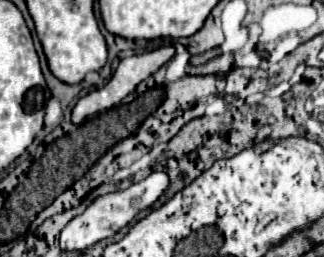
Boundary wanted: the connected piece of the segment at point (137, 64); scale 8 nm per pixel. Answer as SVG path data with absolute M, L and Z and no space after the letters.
M160 46L160 48L152 50L152 52L136 54L136 56L130 56L130 58L120 60L120 64L118 64L114 76L112 76L102 88L98 88L98 90L94 90L94 92L82 96L82 98L76 102L76 106L74 106L74 110L72 110L72 124L74 124L74 126L80 126L88 116L94 116L94 114L100 114L100 112L104 112L104 110L110 110L112 106L118 106L130 92L134 92L134 88L136 88L140 82L144 82L148 76L152 76L152 74L154 74L160 66L164 66L172 56L174 56L174 46Z

